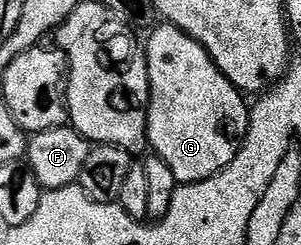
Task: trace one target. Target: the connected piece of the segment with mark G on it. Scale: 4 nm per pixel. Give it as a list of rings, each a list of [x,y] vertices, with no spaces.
[[[159,24],[150,34],[151,39],[145,42],[151,89],[151,103],[147,109],[147,141],[150,149],[154,157],[169,164],[173,176],[181,184],[212,178],[231,163],[241,148],[251,119],[248,99],[220,72],[209,52],[205,52],[205,48],[201,48],[201,44],[197,44],[197,40],[193,40],[181,28]]]

